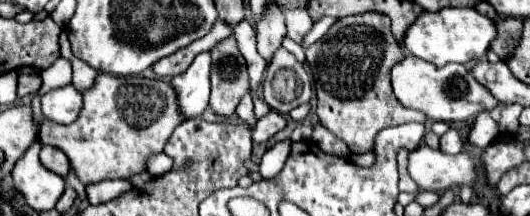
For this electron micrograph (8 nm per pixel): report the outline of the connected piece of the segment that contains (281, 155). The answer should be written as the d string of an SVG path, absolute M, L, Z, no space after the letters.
M291 139L279 141L279 143L275 143L275 145L263 155L261 165L259 165L259 173L261 173L263 177L267 175L267 179L273 179L273 177L277 177L277 175L281 173L283 165L285 165L289 153L291 153L291 143L293 143Z

